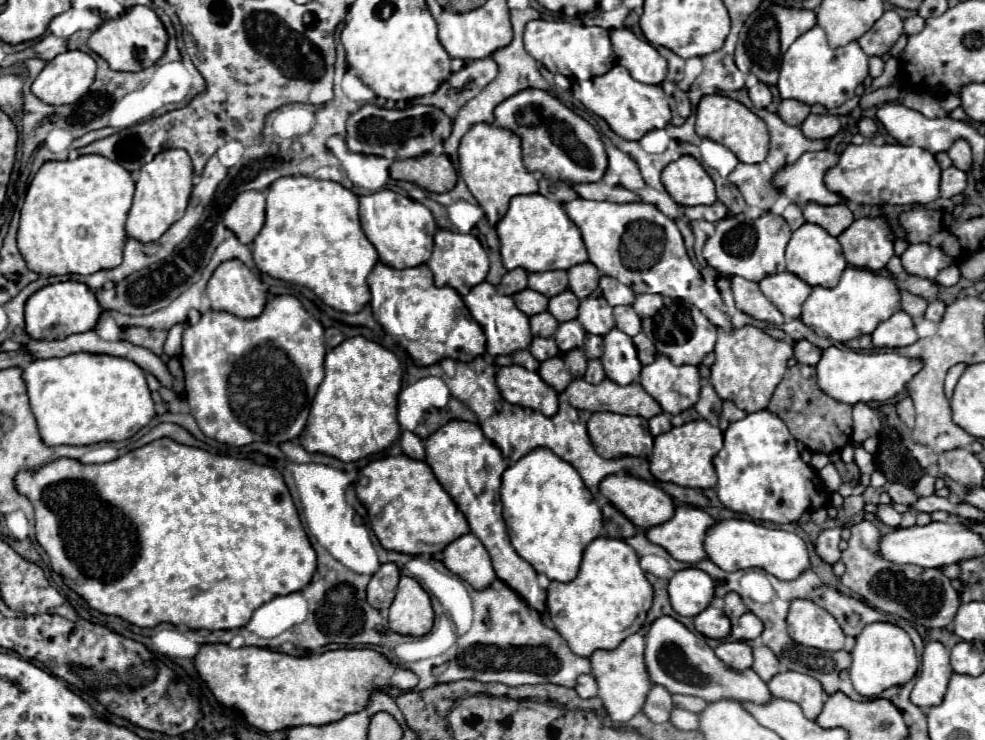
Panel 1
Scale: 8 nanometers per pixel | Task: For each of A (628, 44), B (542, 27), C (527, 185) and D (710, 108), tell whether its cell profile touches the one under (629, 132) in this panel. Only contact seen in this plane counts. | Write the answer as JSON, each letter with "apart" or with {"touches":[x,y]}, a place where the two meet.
{"A":{"touches":[631,74]},"B":{"touches":[595,76]},"C":"apart","D":"apart"}

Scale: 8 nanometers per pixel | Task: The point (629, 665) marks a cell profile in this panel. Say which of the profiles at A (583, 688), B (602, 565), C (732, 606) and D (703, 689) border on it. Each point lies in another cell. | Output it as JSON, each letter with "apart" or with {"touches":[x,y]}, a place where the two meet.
{"A":{"touches":[595,683]},"B":{"touches":[616,646]},"C":"apart","D":{"touches":[644,662]}}

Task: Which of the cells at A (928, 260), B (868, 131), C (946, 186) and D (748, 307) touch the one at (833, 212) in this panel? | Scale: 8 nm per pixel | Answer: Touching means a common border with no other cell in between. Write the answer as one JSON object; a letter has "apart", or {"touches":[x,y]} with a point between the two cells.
{"A":"apart","B":"apart","C":"apart","D":"apart"}

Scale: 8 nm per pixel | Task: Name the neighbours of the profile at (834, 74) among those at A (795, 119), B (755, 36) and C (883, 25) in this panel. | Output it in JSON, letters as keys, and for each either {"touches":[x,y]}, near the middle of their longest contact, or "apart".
{"A":{"touches":[796,100]},"B":{"touches":[787,49]},"C":{"touches":[861,48]}}

